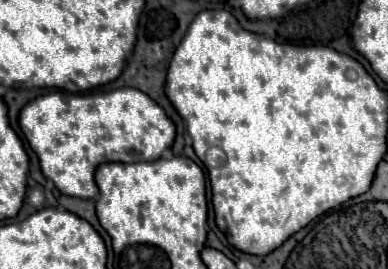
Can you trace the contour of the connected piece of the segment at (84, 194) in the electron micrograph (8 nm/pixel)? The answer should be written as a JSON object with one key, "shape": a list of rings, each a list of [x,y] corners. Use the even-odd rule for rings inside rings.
{"shape":[[[136,88],[70,94],[52,92],[28,102],[18,124],[40,160],[40,170],[56,188],[74,198],[96,198],[96,166],[104,162],[150,162],[172,146],[176,128],[164,110]]]}

